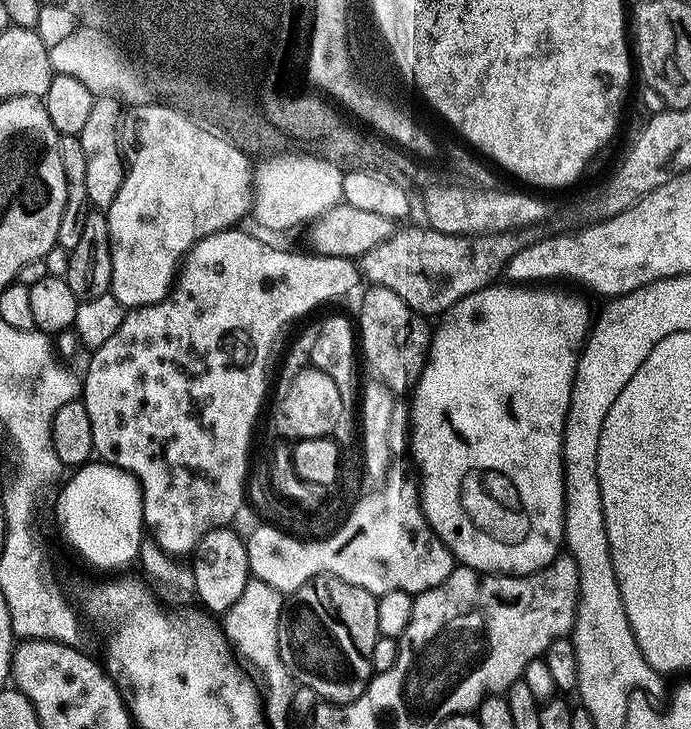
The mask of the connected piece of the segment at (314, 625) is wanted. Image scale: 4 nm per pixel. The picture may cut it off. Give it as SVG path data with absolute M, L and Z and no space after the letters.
M313 578L291 597L286 608L286 619L282 624L282 652L290 665L295 679L304 684L312 692L320 695L319 699L337 706L357 700L366 690L366 686L374 675L372 660L364 660L360 652L356 652L356 644L352 644L352 632L336 620L336 612L332 612L332 604L328 604L328 592L324 592L324 584L319 578Z

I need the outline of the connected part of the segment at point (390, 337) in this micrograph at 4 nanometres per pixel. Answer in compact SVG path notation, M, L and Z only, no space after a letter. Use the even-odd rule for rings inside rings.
M365 287L364 301L360 304L360 324L358 320L358 344L362 356L380 371L379 379L393 393L400 394L404 387L415 385L428 363L430 347L429 321L415 312L398 294L385 288Z

